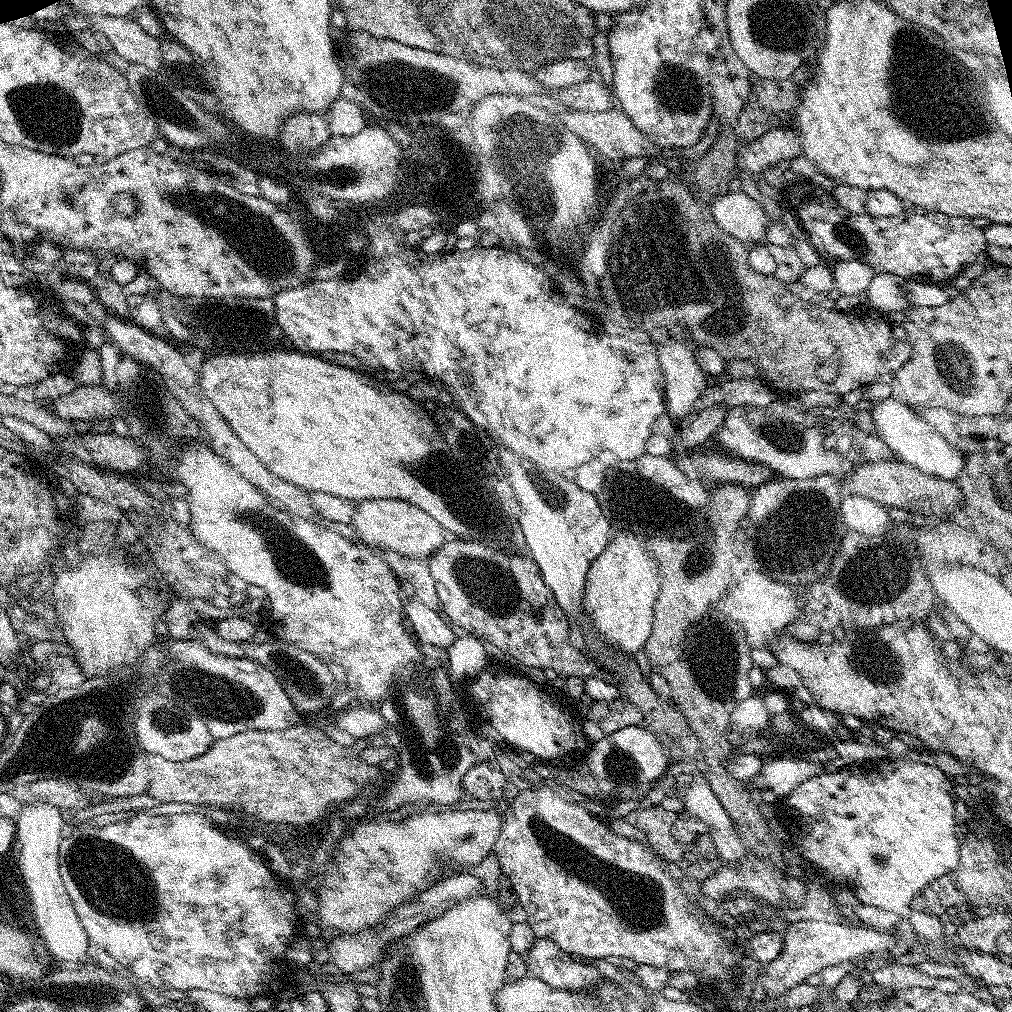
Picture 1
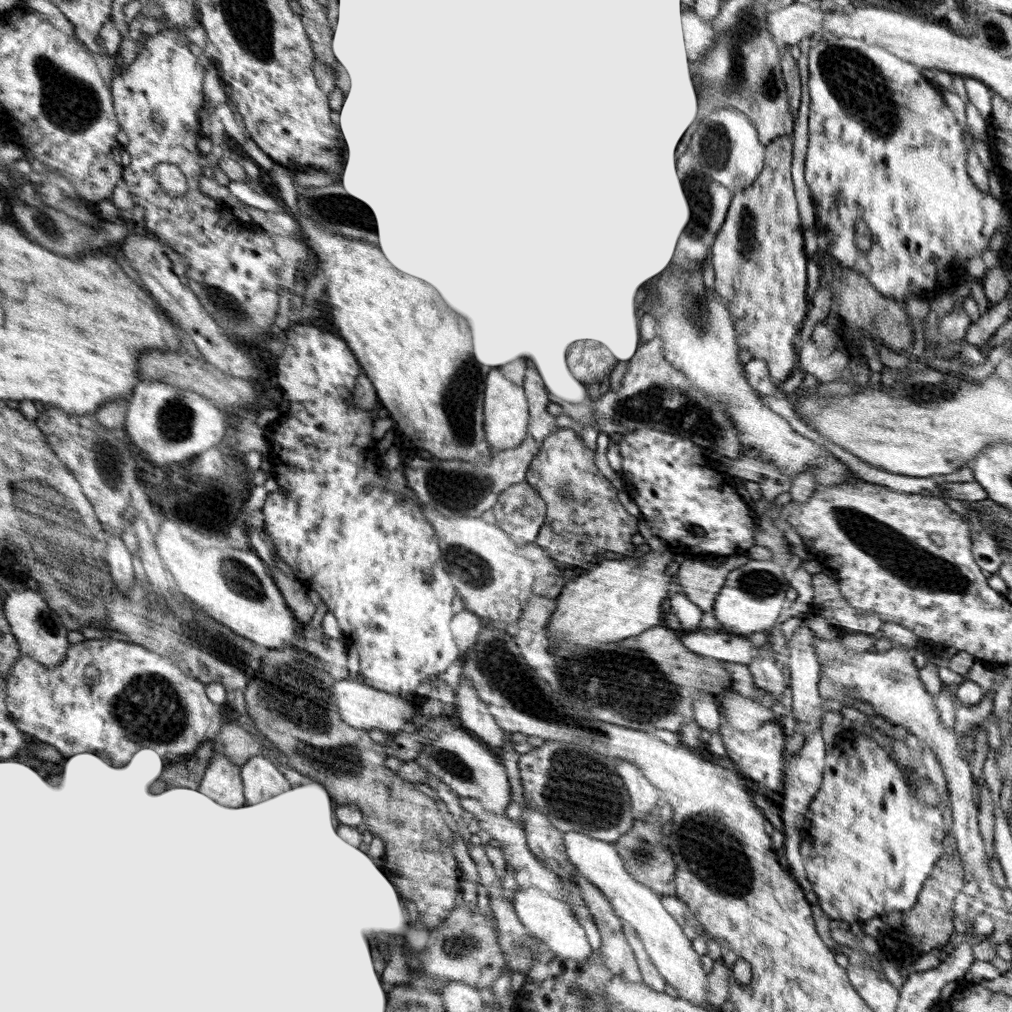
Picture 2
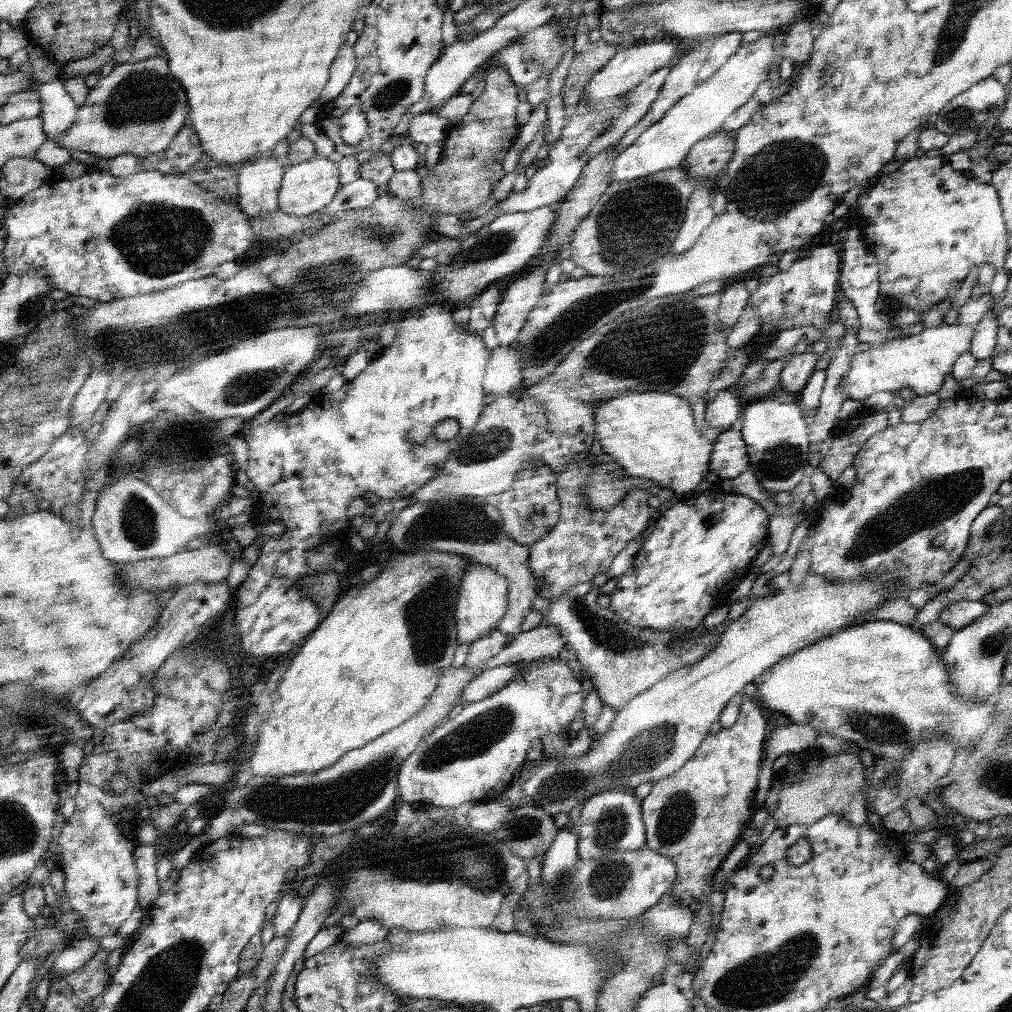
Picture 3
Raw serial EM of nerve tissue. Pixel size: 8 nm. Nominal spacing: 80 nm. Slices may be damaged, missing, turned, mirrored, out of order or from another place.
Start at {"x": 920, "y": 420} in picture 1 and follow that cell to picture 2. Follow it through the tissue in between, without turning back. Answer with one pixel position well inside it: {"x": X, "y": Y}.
{"x": 546, "y": 918}

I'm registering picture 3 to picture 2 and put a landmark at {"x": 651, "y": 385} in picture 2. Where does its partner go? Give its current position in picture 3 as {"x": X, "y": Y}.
{"x": 633, "y": 669}

